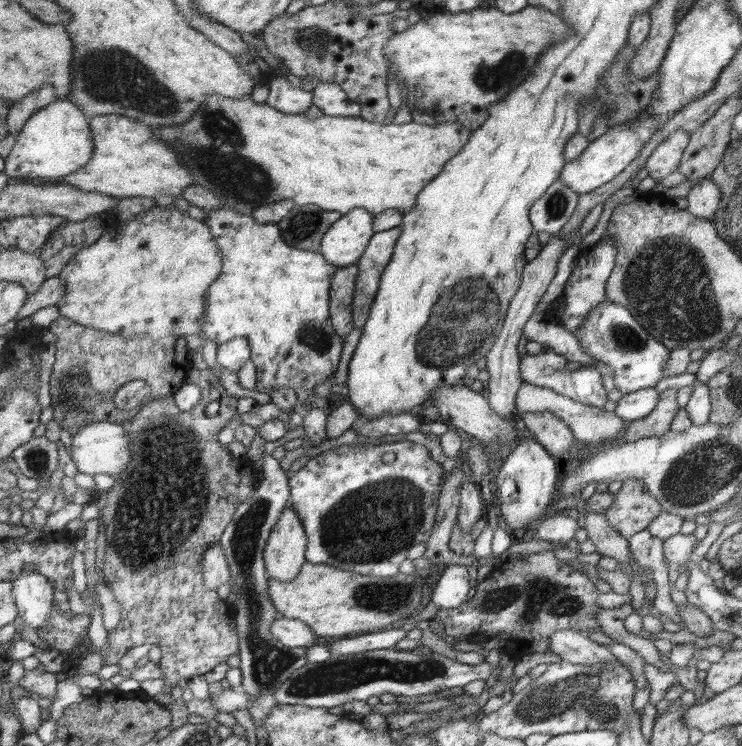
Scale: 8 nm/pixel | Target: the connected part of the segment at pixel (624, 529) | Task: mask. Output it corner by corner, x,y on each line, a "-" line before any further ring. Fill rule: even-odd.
628,479
623,481
620,491
614,494
614,501
604,511
604,515
624,538
629,539
647,530
648,525
663,511
659,499
652,496
640,479

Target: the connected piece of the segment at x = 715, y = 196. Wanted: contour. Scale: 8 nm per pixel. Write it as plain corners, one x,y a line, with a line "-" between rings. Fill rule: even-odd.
704,178
693,183
686,200
687,212
710,221
719,211
722,192
710,178

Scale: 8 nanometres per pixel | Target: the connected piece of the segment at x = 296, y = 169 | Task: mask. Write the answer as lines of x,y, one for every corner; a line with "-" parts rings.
216,93
206,97
206,101
200,105
200,110
194,111
192,118
186,124
180,124
180,126
154,126
152,130
154,130
154,134
166,146
170,146
172,150
176,150
181,166
185,167
191,173
193,184
208,188
208,190
214,192
222,200
222,203
228,209
234,209
243,215
250,215
252,210
258,209
266,204
280,202
280,200
294,200
298,206
302,206
302,204
316,204
322,210
339,212
341,215
350,213
352,208
366,208
366,210
372,210
372,214
380,214
382,210
388,210
388,208
398,208
399,211
410,212
414,208
414,202
416,202
418,192
434,176
438,176
440,172
443,172
442,168
446,168
448,160
451,160
456,154
460,153
463,145
468,144
468,137
472,134
472,131
464,128
460,122
441,122
436,125
425,125
424,123
412,121
410,123
392,123
390,126
384,126
384,123
370,122
368,119
363,119
362,117
324,115
320,118
310,119
304,113
288,114
284,113
284,111
279,111
276,107
272,107
266,102
256,103
250,95
246,95
246,97
240,99
234,99
226,98

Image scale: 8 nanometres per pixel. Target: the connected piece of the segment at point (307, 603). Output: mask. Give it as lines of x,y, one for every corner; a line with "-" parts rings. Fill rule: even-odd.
306,562
300,569
298,577
290,582
282,582
280,579
268,579
268,596
272,598
272,604
276,606
278,612
282,612
284,617
290,620
300,620
308,624
315,632
316,637
324,636
352,636
369,634
384,629
401,627
404,620
411,619
422,604
422,592
426,580
422,580
425,575
423,572
414,574
398,573
392,577
372,577
363,574
356,574
352,571
340,569
328,565

